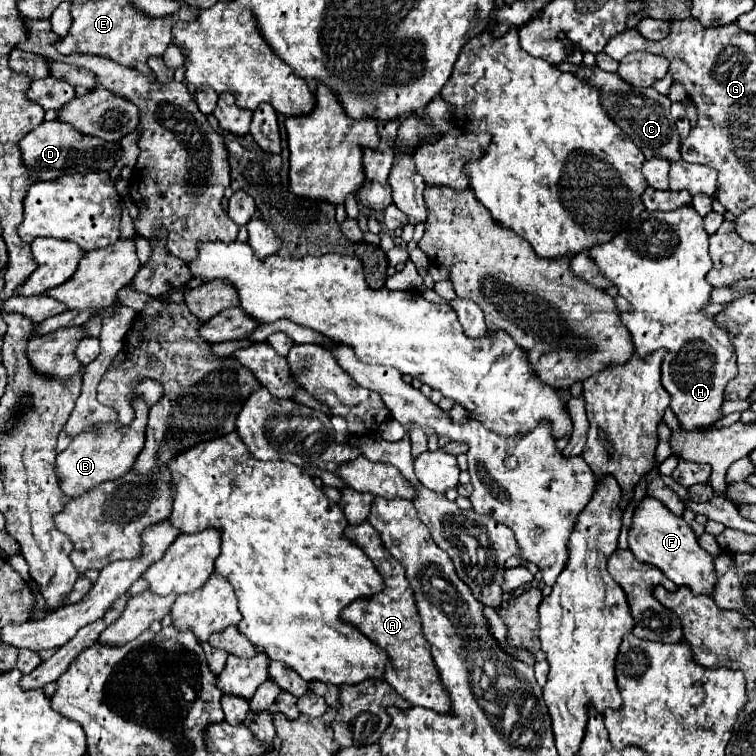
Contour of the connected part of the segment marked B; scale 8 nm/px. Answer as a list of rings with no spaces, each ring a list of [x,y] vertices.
[[[137,399],[137,403],[131,403],[131,405],[135,409],[135,417],[127,427],[119,425],[117,421],[93,425],[91,429],[77,435],[77,439],[73,439],[71,445],[57,455],[59,487],[67,497],[85,495],[87,491],[95,489],[99,483],[119,479],[133,467],[137,455],[141,453],[141,447],[145,445],[147,411],[145,411],[145,403],[141,403],[141,399]]]

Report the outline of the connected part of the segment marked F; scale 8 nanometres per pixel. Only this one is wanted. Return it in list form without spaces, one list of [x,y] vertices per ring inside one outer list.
[[[643,497],[643,501],[635,507],[629,541],[629,549],[633,551],[637,561],[659,567],[675,585],[687,585],[695,595],[713,593],[713,557],[705,549],[701,549],[701,545],[697,543],[697,535],[683,521],[683,517],[671,513],[659,499]]]

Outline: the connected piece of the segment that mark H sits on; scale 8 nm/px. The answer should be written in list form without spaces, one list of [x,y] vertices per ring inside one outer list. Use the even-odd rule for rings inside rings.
[[[685,205],[675,211],[641,215],[611,241],[587,249],[599,273],[632,305],[633,312],[620,317],[633,337],[637,353],[645,357],[657,349],[669,351],[663,359],[661,383],[669,391],[671,409],[685,429],[713,427],[721,417],[725,383],[737,375],[729,337],[715,327],[713,317],[701,315],[713,289],[705,281],[711,269],[707,239],[701,215],[693,205]]]

